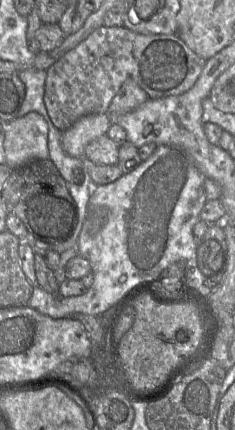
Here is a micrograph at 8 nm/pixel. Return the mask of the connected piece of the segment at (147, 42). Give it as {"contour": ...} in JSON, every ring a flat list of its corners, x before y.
{"contour":[[101,26,47,69,44,104,54,126,65,131,85,115,106,114,112,99,126,80,135,81,150,99,181,95,195,85,205,62,206,60,193,52,178,34,145,35,124,26]]}

